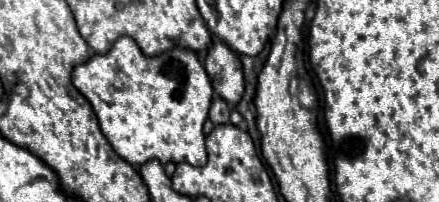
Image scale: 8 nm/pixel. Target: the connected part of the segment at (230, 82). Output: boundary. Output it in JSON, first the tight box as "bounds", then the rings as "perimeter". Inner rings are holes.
{"bounds":[204,40,244,104],"perimeter":[[[212,40],[210,48],[206,50],[204,68],[212,80],[214,92],[230,104],[238,104],[244,94],[244,78],[242,78],[242,64],[238,56],[220,40]]]}

